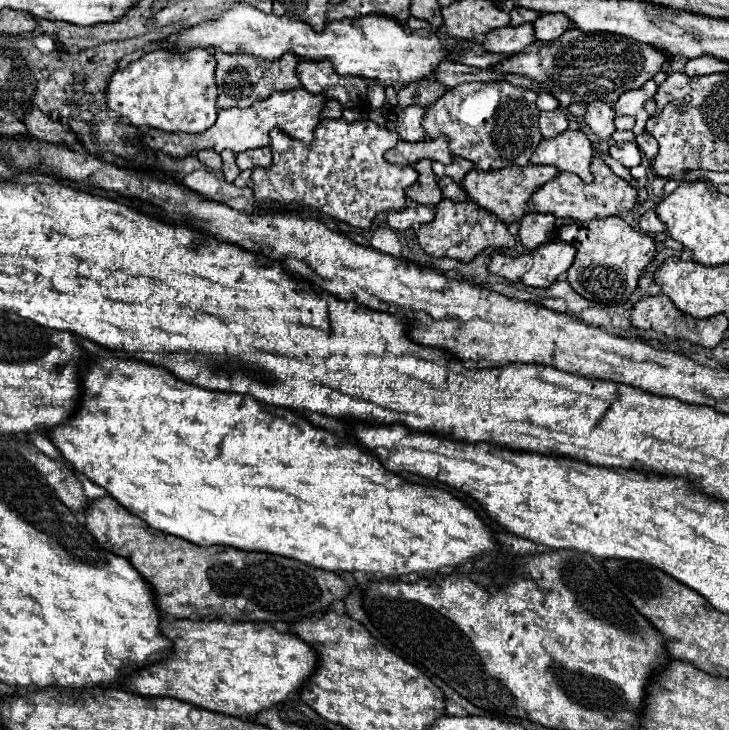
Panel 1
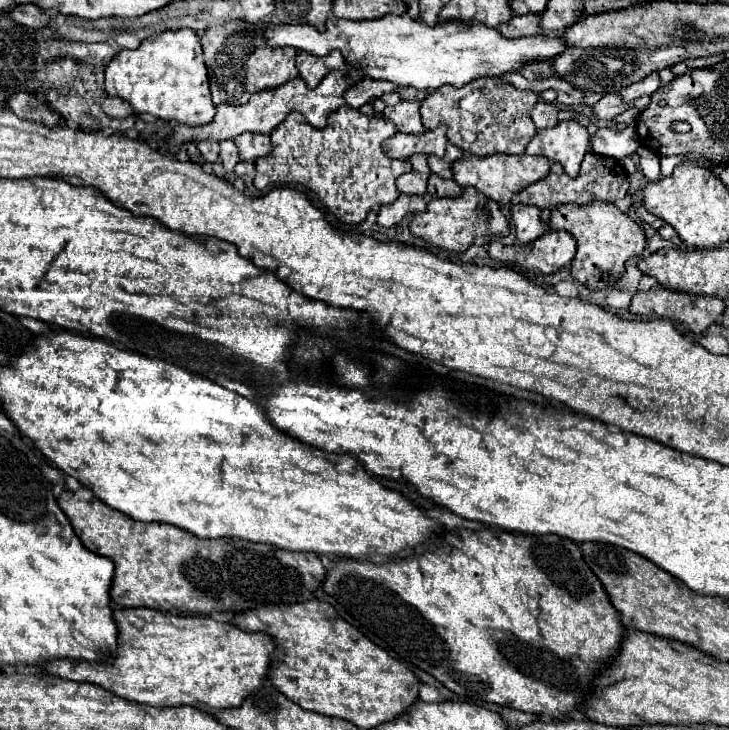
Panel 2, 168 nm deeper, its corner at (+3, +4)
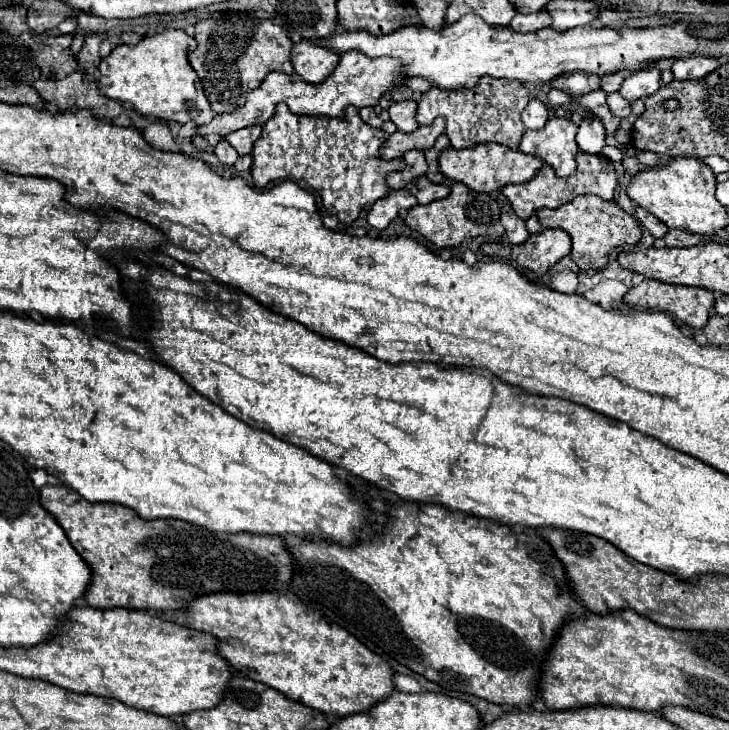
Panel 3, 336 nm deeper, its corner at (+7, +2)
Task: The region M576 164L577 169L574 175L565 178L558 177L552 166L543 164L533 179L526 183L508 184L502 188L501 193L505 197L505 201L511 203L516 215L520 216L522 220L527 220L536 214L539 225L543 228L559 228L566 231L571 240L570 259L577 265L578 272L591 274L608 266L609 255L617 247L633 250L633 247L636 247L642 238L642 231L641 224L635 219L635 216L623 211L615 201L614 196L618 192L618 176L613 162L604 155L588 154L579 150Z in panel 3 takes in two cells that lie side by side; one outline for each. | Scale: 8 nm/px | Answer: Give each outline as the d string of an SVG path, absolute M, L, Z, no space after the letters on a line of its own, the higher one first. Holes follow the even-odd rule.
M579 150L576 159L577 169L574 175L570 177L558 177L552 166L543 164L537 175L526 183L508 184L502 188L501 193L505 197L505 201L510 202L516 215L522 220L529 219L538 209L557 209L561 205L565 205L579 195L597 195L605 200L615 200L617 193L617 171L612 161L608 157L601 154L588 154Z
M579 195L557 209L538 209L535 212L543 228L563 229L570 235L570 259L577 265L578 272L591 274L608 266L609 255L616 249L629 249L638 245L642 238L641 224L634 215L629 215L615 200L605 200L597 195Z

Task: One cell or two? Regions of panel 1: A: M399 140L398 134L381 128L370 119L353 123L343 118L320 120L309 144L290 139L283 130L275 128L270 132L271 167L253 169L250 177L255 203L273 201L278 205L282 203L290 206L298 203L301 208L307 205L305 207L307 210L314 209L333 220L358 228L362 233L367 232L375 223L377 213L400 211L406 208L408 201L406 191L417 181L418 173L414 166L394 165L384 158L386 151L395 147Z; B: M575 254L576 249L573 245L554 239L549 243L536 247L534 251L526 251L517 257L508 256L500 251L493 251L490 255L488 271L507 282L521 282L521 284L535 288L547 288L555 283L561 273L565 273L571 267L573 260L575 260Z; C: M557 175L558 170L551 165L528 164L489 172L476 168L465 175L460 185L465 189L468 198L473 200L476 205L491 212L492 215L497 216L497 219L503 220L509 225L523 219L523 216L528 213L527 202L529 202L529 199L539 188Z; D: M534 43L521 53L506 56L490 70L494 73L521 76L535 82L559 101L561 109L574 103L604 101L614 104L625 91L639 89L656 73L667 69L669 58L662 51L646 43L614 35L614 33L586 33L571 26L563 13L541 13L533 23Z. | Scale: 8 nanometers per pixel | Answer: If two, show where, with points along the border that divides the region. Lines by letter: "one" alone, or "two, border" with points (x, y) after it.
A: one
B: one
C: one
D: two, border (571, 27), (567, 28), (557, 38), (548, 42), (536, 40)

